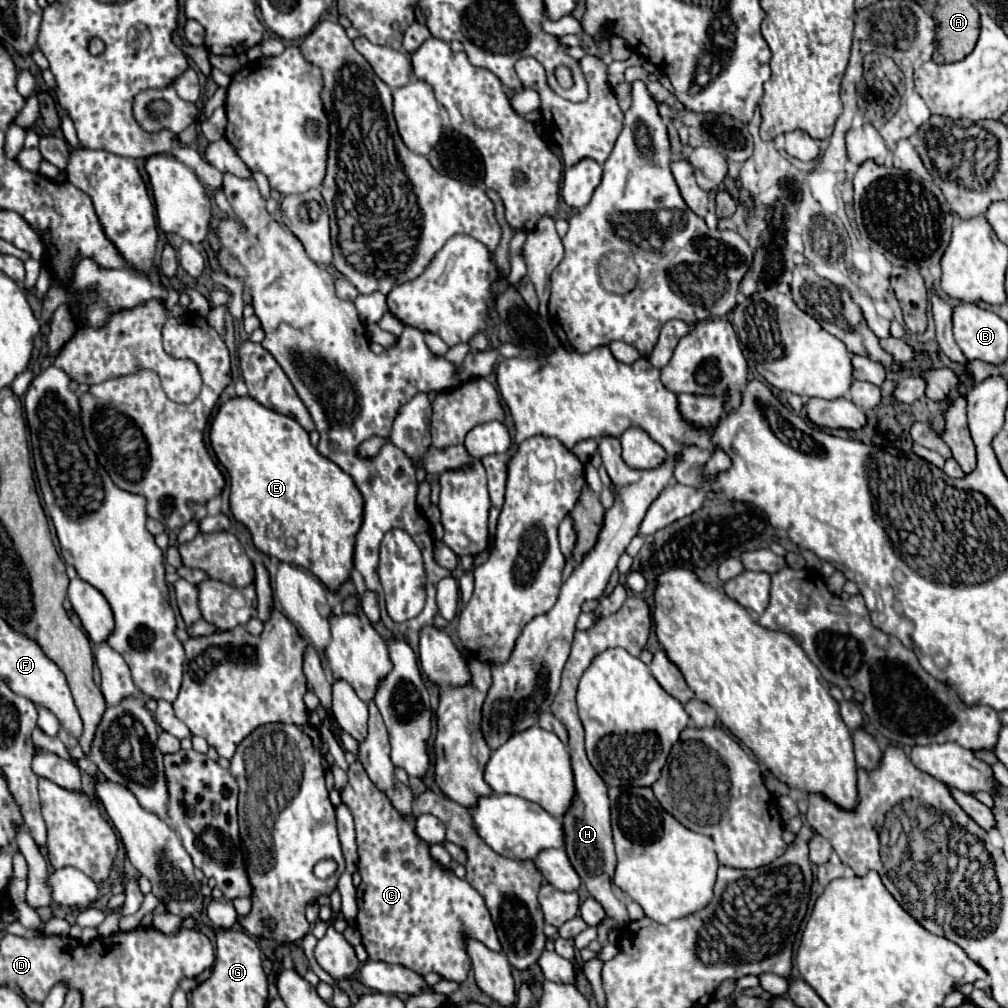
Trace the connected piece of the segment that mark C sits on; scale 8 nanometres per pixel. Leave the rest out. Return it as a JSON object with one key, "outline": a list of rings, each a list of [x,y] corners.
{"outline":[[[355,760],[349,766],[347,776],[349,776],[349,784],[341,792],[341,800],[349,806],[355,820],[357,846],[359,846],[357,870],[361,874],[361,886],[357,888],[357,904],[359,904],[357,930],[363,936],[363,946],[369,954],[369,960],[399,964],[417,974],[435,972],[443,980],[451,980],[457,984],[465,982],[467,972],[471,968],[471,960],[465,952],[463,932],[467,936],[481,940],[487,948],[501,952],[501,944],[493,920],[483,902],[483,896],[467,880],[457,878],[451,870],[437,868],[437,864],[431,860],[427,852],[427,844],[419,840],[419,836],[413,830],[415,818],[411,820],[411,824],[407,824],[407,820],[399,820],[399,816],[395,816],[395,810],[391,808],[387,796],[383,796],[383,792],[375,788],[375,784],[369,780],[359,760]]]}

